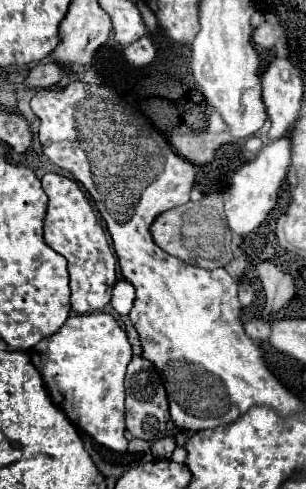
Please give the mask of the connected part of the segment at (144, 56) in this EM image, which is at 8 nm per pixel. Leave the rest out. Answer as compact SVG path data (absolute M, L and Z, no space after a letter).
M149 36L139 38L137 42L123 48L123 58L133 68L143 68L155 58L155 46Z

